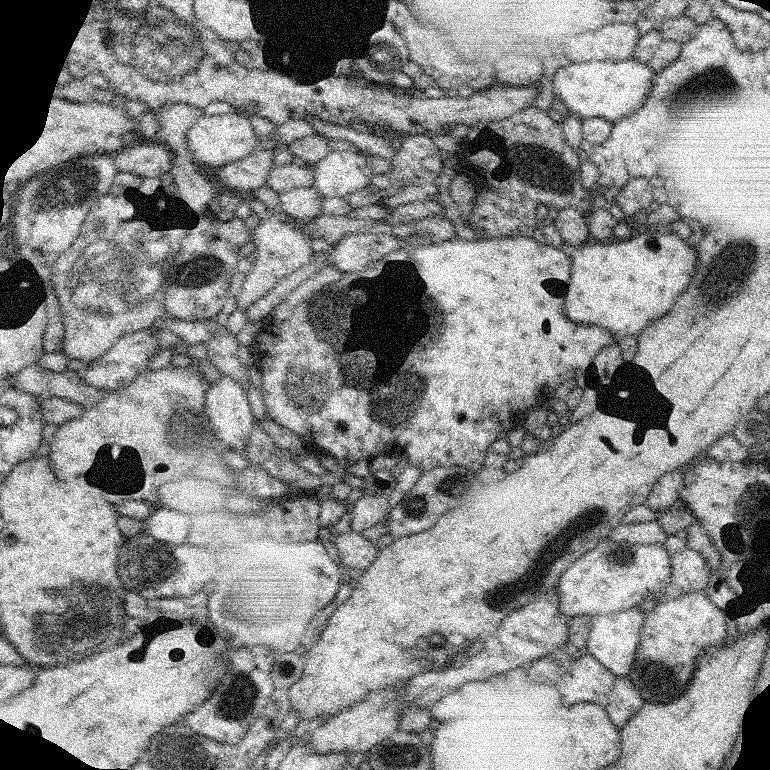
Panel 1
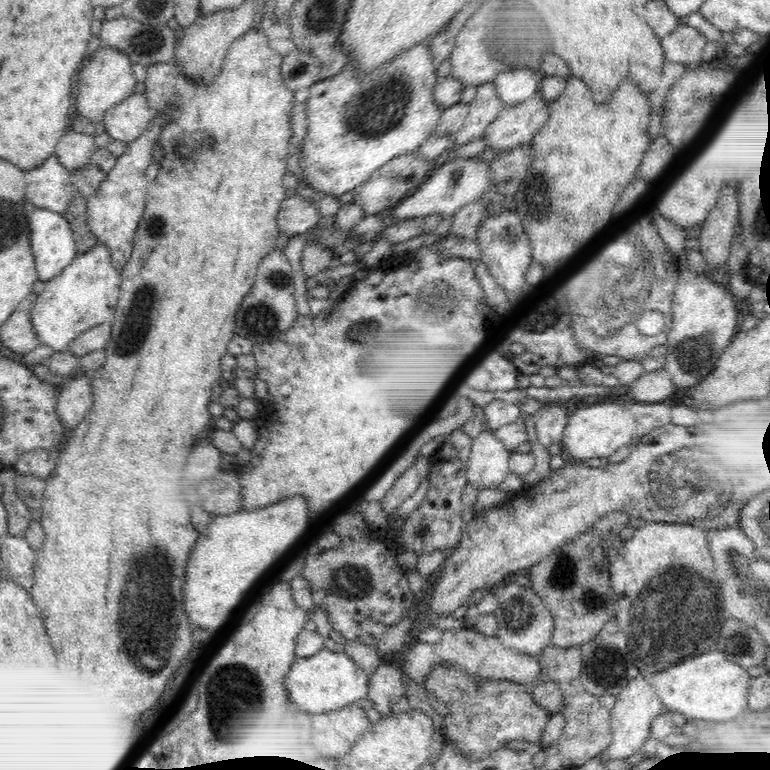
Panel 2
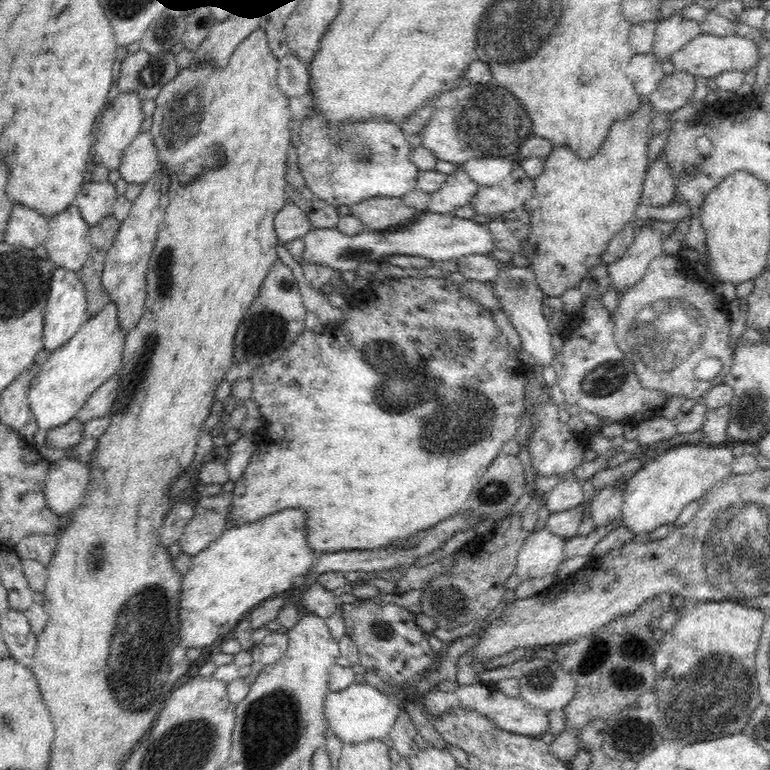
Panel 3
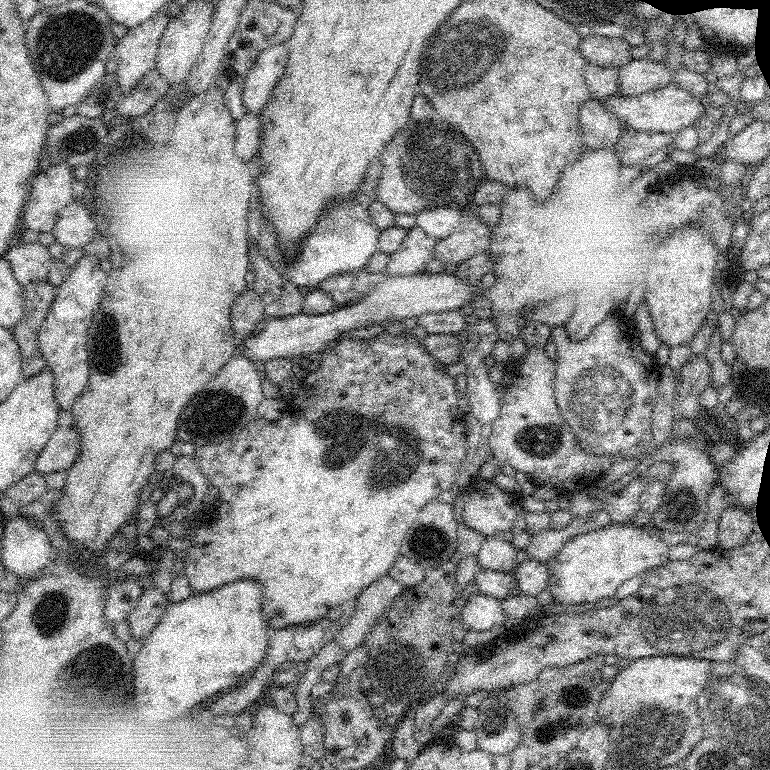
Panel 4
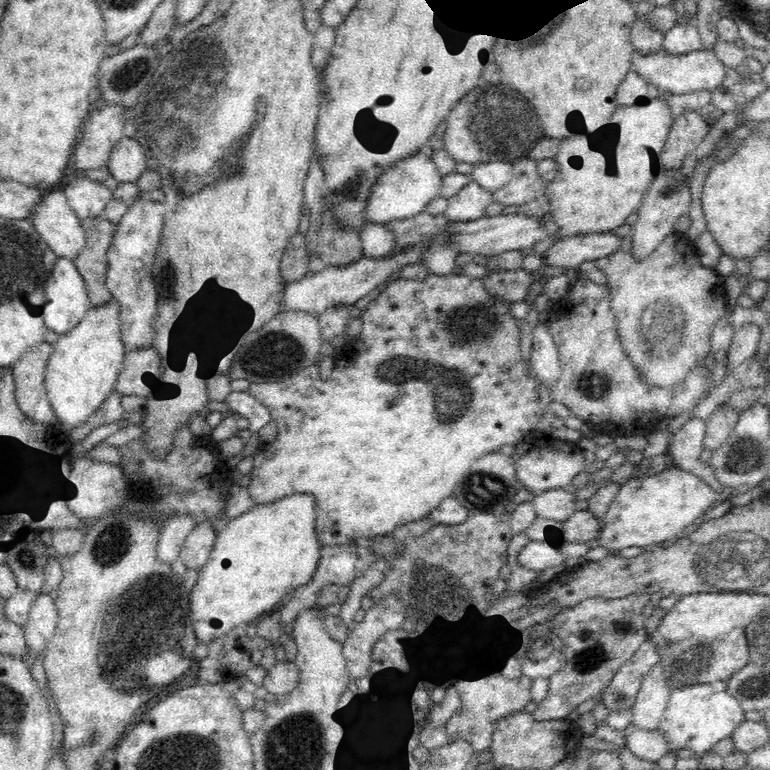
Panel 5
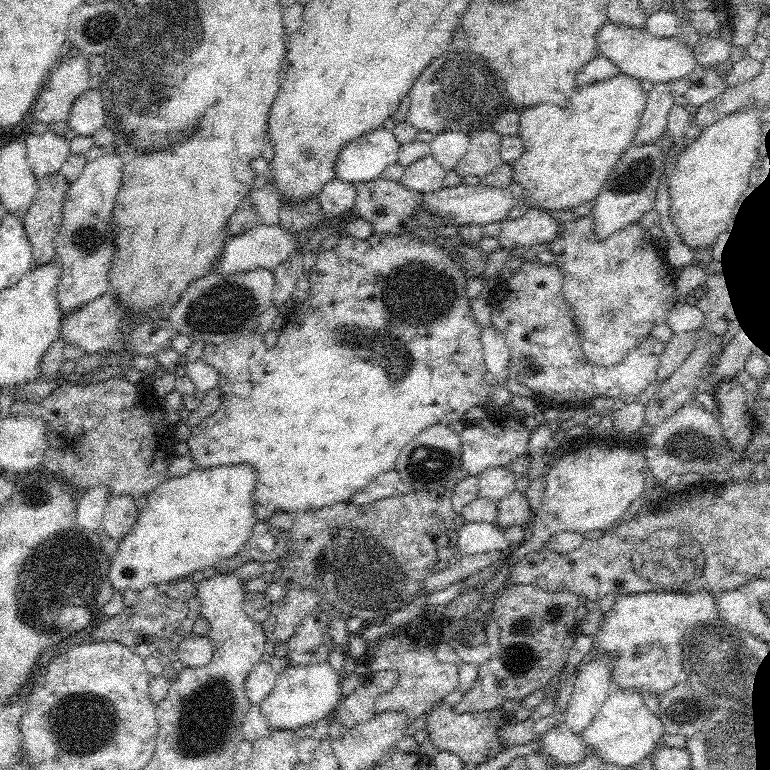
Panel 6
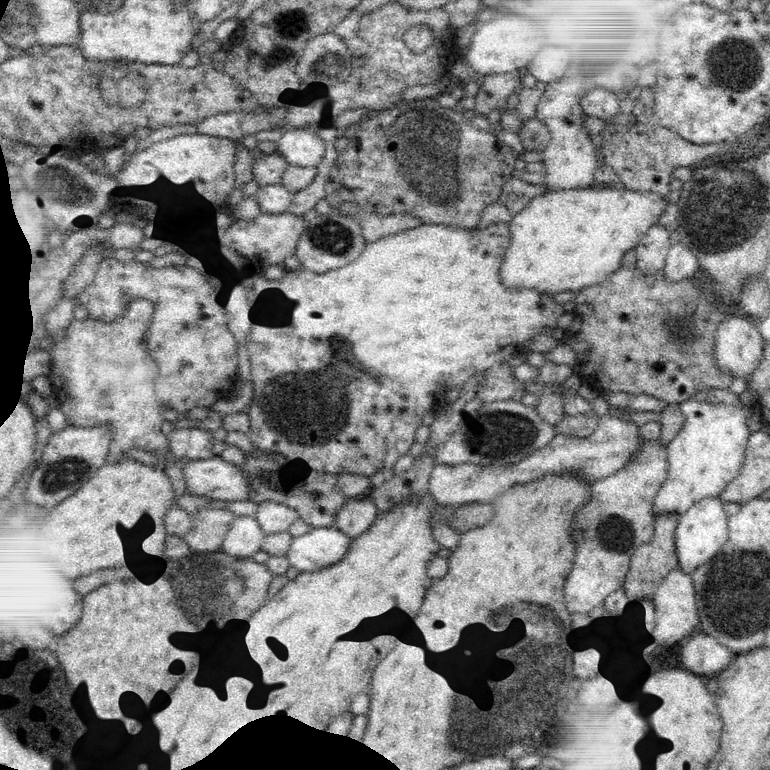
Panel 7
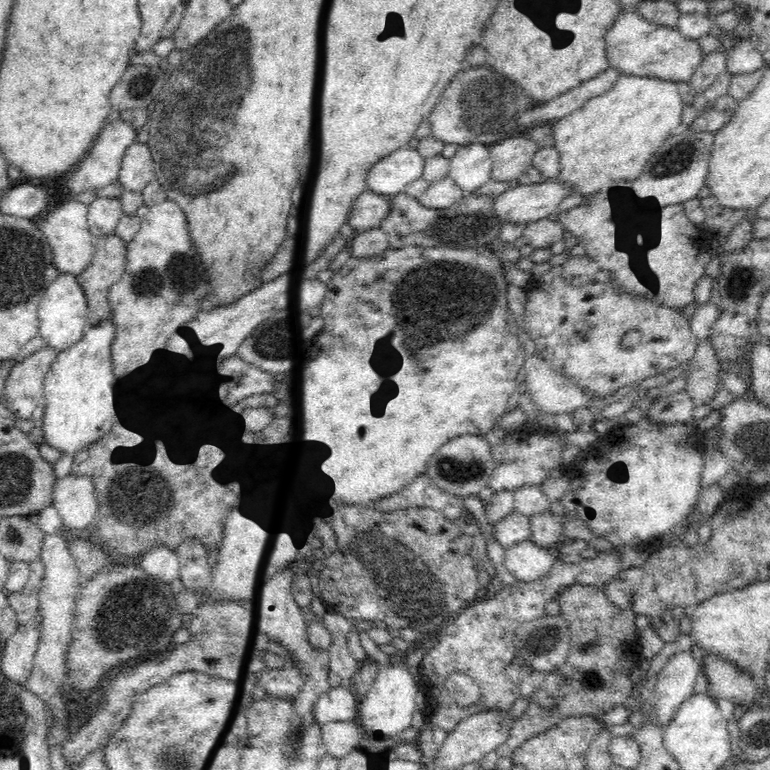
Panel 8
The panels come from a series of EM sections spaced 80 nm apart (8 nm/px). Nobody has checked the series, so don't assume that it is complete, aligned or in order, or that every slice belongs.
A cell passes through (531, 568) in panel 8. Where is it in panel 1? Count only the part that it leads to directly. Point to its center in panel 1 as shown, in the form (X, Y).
(341, 171)

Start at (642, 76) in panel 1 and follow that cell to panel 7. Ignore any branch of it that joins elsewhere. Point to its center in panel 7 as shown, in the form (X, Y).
(506, 43)

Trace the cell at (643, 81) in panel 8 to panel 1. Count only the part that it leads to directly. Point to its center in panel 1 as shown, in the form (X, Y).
(140, 437)

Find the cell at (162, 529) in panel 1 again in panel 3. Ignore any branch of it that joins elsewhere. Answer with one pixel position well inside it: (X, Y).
(485, 172)

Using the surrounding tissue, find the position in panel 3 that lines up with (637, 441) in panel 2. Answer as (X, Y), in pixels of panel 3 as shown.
(697, 499)

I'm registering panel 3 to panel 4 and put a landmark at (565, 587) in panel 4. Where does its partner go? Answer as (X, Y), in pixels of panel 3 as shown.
(632, 517)

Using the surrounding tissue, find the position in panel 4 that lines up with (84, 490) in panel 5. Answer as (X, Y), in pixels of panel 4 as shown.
(17, 561)

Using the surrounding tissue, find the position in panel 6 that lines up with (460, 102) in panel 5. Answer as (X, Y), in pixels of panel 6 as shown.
(423, 70)

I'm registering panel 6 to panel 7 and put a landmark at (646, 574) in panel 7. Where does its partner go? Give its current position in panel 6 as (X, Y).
(47, 208)

